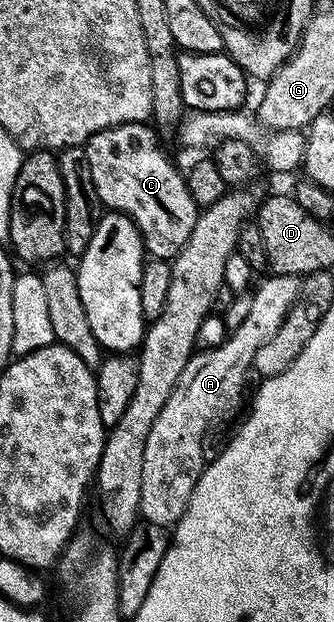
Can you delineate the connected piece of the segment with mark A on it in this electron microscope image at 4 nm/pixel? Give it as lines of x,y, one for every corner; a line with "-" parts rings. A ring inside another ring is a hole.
285,274
268,276
260,287
257,285
251,291
253,304
250,316
227,335
220,347
193,353
186,368
182,368
182,376
174,392
170,392
170,400
166,400
166,408
158,412
158,420
154,420
154,428
150,428
150,436
146,436
146,456
142,456
142,496
140,497
140,518
143,521
172,528
188,510
188,501
206,465
202,456
202,436
206,436
206,432
213,424
221,421
220,417
223,414
230,413
239,404
240,397
244,394
244,377
252,370
254,352
258,352
258,348
262,348
262,344
266,344
266,340
270,340
274,332
278,332
286,312
290,312
298,296
300,283
300,278

